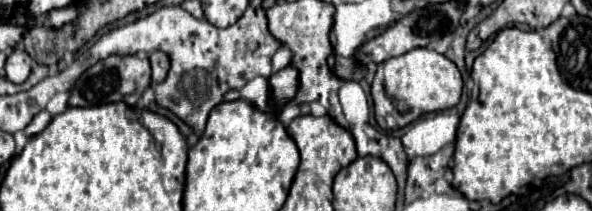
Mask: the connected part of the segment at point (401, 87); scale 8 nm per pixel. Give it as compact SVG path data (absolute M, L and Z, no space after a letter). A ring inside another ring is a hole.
M414 48L402 56L378 64L372 82L372 100L376 122L382 130L400 130L428 112L440 112L458 104L462 76L452 60L428 48Z

